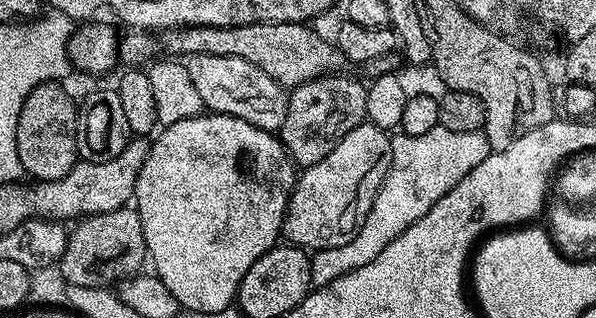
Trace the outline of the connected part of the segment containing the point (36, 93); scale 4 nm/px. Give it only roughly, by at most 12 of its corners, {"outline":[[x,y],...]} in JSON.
{"outline":[[60,82],[30,90],[18,158],[33,181],[78,162],[78,104]]}

